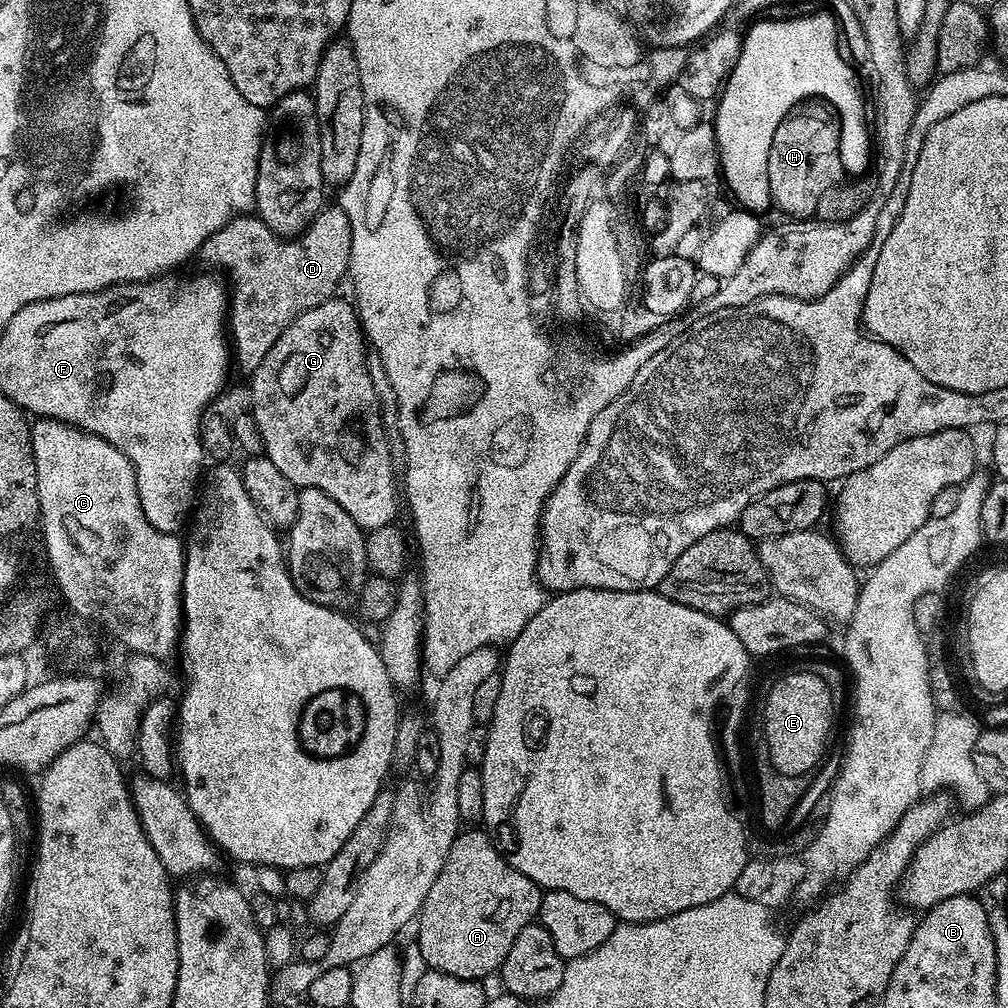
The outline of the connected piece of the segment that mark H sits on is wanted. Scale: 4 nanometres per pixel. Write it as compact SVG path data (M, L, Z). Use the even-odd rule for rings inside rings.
M808 93L808 96L789 104L784 115L776 122L769 137L768 152L765 152L768 203L776 204L776 208L784 208L784 213L792 212L792 216L809 216L813 222L833 224L843 224L863 210L866 206L864 192L860 192L860 188L852 188L852 176L860 176L860 171L848 168L842 159L843 125L844 112L840 112L840 104L836 104L836 100L828 100L828 96Z

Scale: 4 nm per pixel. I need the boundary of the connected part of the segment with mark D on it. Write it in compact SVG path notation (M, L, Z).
M338 206L321 208L307 230L295 238L281 238L274 234L255 214L236 216L230 222L226 222L222 230L206 238L198 253L199 259L202 258L206 263L221 268L216 270L223 273L230 285L226 328L230 333L230 351L237 369L240 367L244 374L251 374L260 365L262 358L266 358L270 346L274 346L274 342L282 338L286 326L290 326L290 322L298 318L298 314L306 314L306 310L314 310L314 306L337 295L336 287L343 280L345 283L348 276L351 245L350 218L346 218L346 214Z

